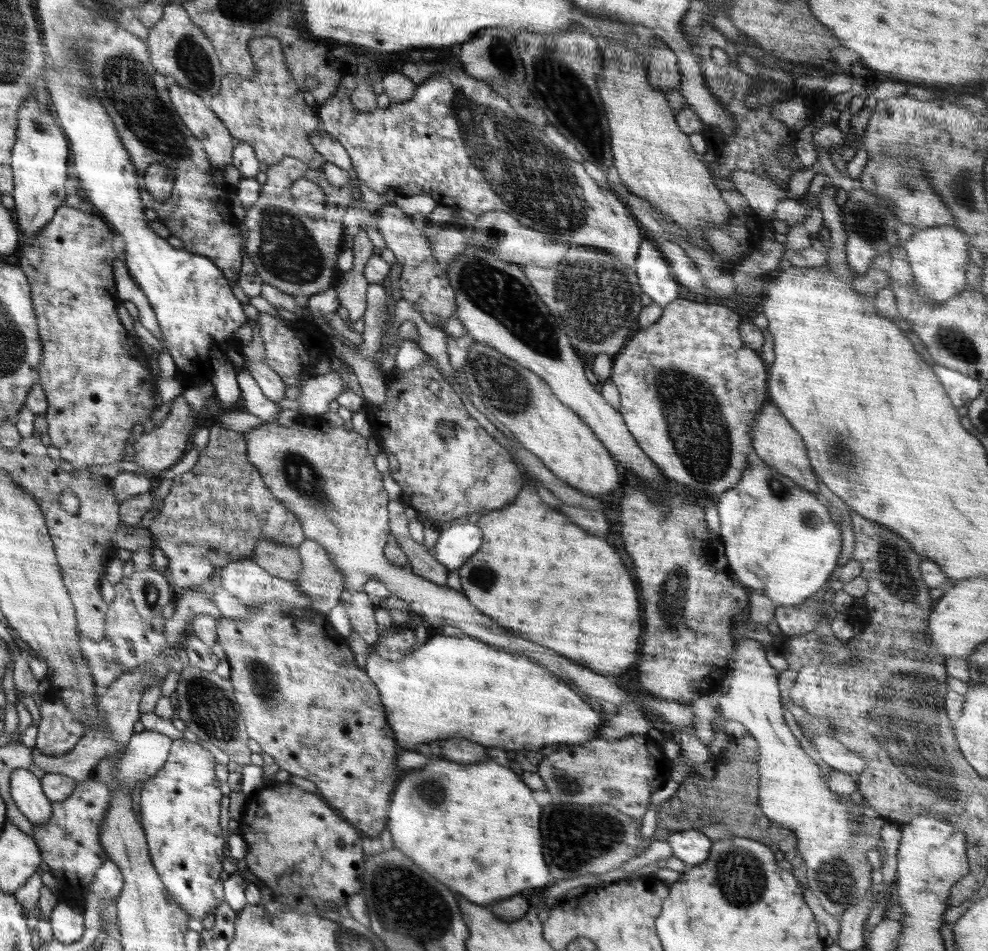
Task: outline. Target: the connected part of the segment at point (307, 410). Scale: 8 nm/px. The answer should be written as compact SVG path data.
M339 372L317 375L305 380L297 401L303 414L321 415L329 410L329 402L336 400L346 388Z

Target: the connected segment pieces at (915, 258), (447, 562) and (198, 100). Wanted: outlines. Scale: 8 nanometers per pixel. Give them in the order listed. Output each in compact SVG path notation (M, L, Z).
M944 225L932 229L923 229L903 247L914 277L919 295L930 303L945 303L960 294L966 286L966 264L970 260L969 242L966 235L955 225Z
M476 523L452 525L439 534L434 548L434 558L449 572L459 569L482 544L482 531Z
M181 85L170 86L168 91L174 110L192 136L202 144L210 165L214 168L232 165L232 154L237 141L228 133L222 120L206 106L204 99Z

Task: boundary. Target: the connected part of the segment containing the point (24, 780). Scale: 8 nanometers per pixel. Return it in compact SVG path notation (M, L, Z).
M17 768L11 774L10 794L18 810L33 824L47 824L53 808L46 798L40 779L27 768Z

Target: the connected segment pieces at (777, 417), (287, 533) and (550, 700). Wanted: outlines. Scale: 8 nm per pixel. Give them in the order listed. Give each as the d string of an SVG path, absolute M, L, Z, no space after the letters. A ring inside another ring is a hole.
M770 400L763 404L761 411L757 414L753 422L751 435L754 450L770 468L787 476L804 490L810 490L819 495L817 477L811 467L802 437L794 430L794 427L781 413L781 410Z
M220 424L209 428L208 444L196 465L172 484L148 530L168 559L165 573L176 595L204 588L212 574L222 574L221 568L229 562L250 559L262 537L293 547L305 539L298 519L268 490L259 470L250 464L243 433Z
M464 634L461 637L434 635L399 661L370 651L364 670L380 693L388 724L401 749L414 751L423 743L427 745L445 738L464 738L482 746L536 752L542 746L558 742L568 742L568 745L590 742L592 738L598 738L596 732L607 723L603 713L597 714L544 666L530 662L526 656L512 656L504 650L496 650L494 646Z

